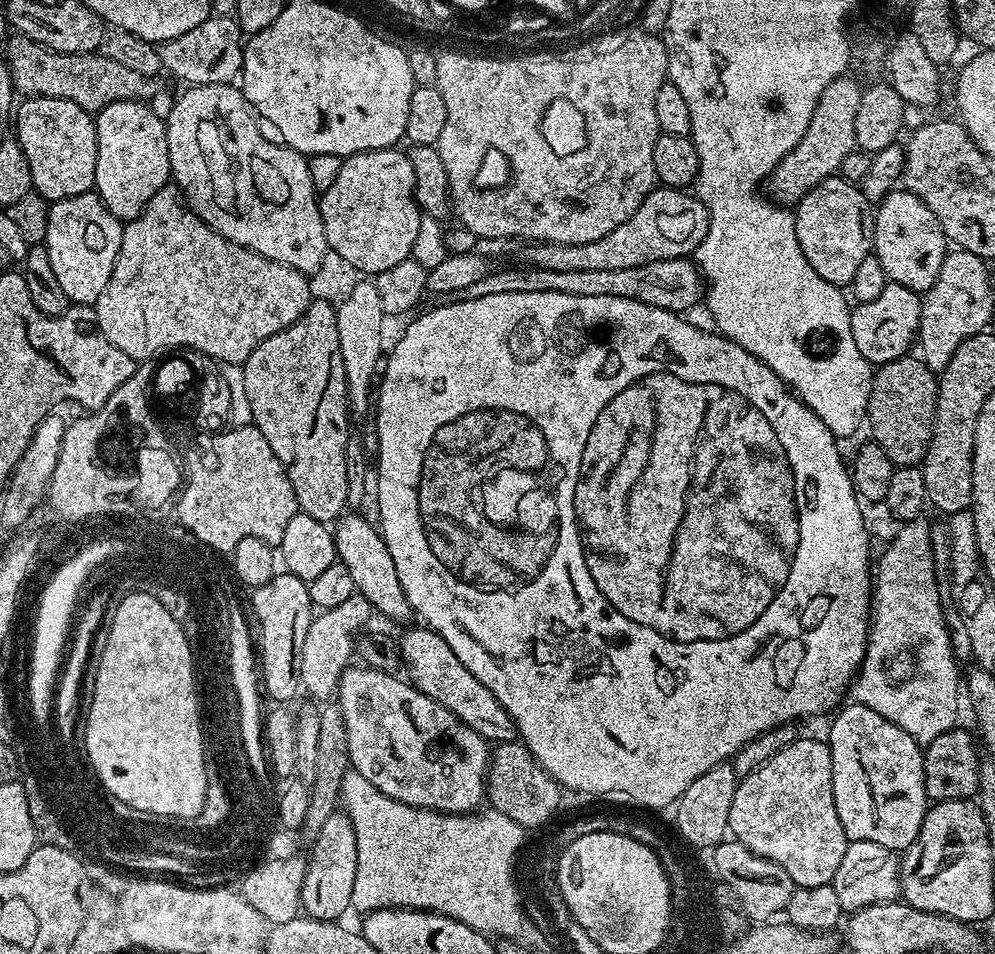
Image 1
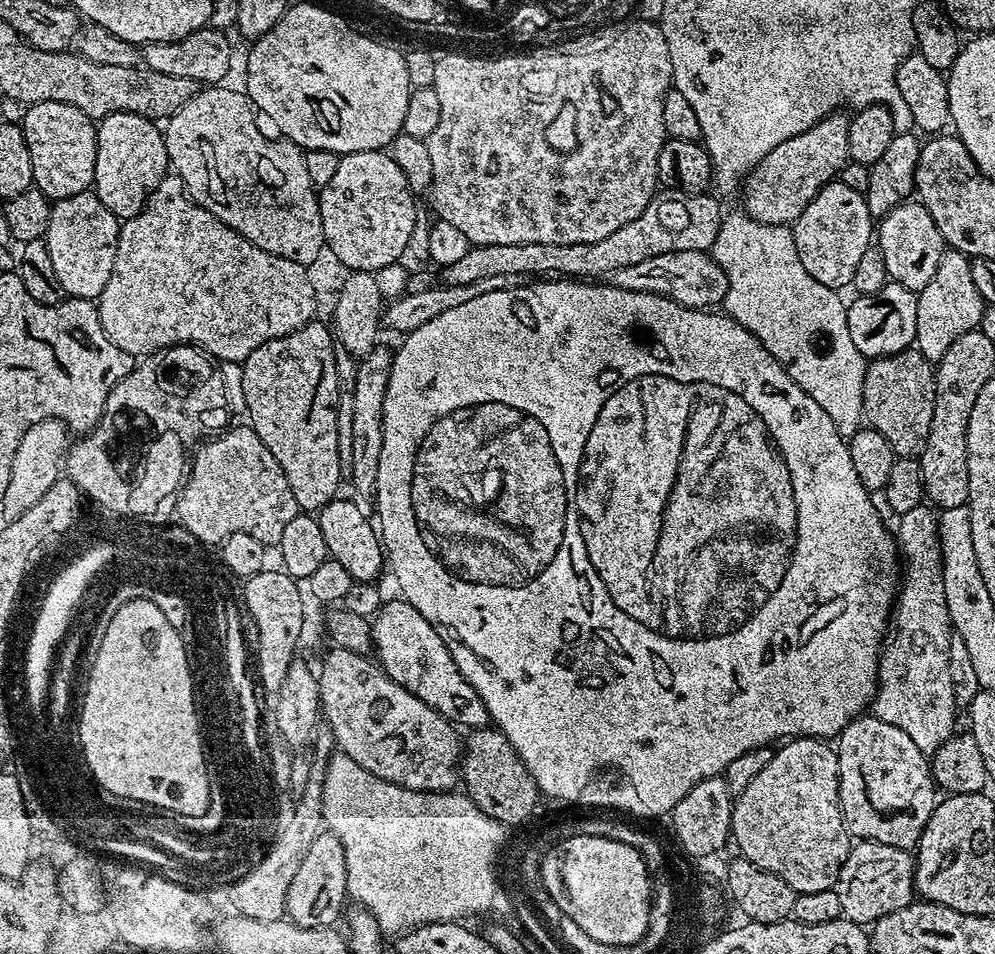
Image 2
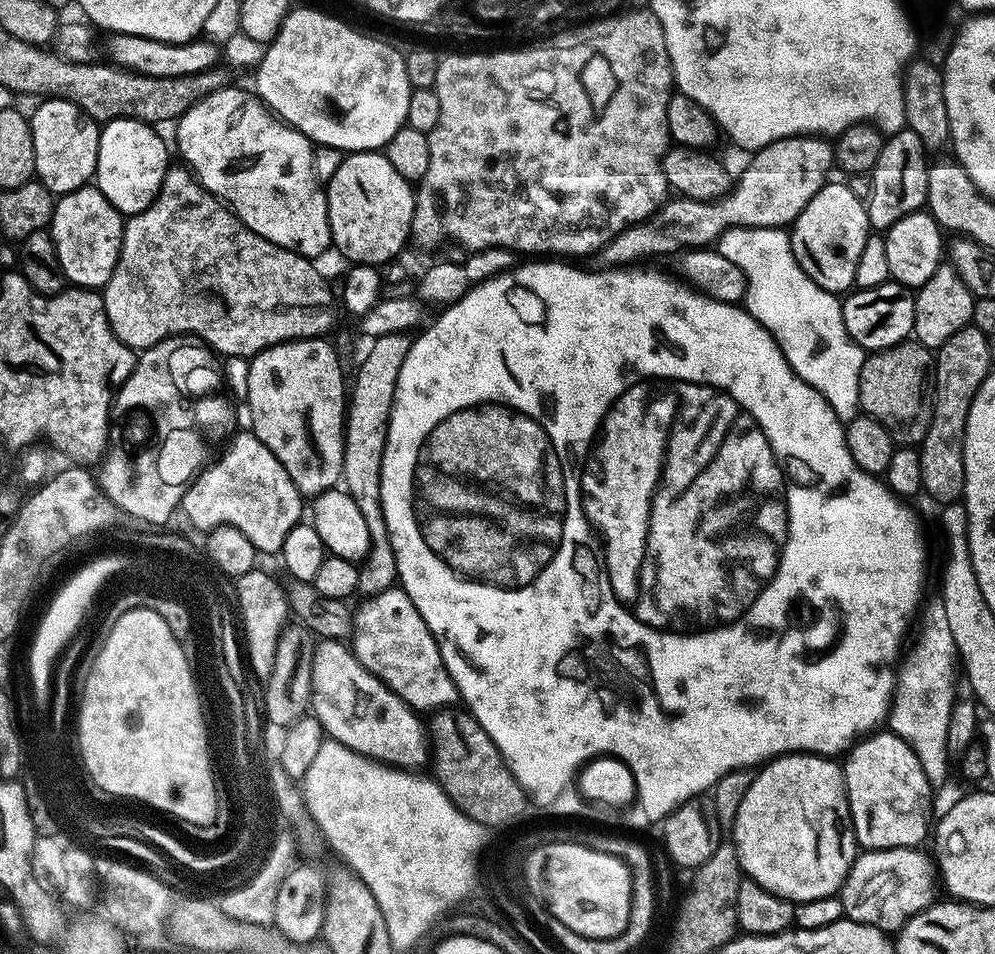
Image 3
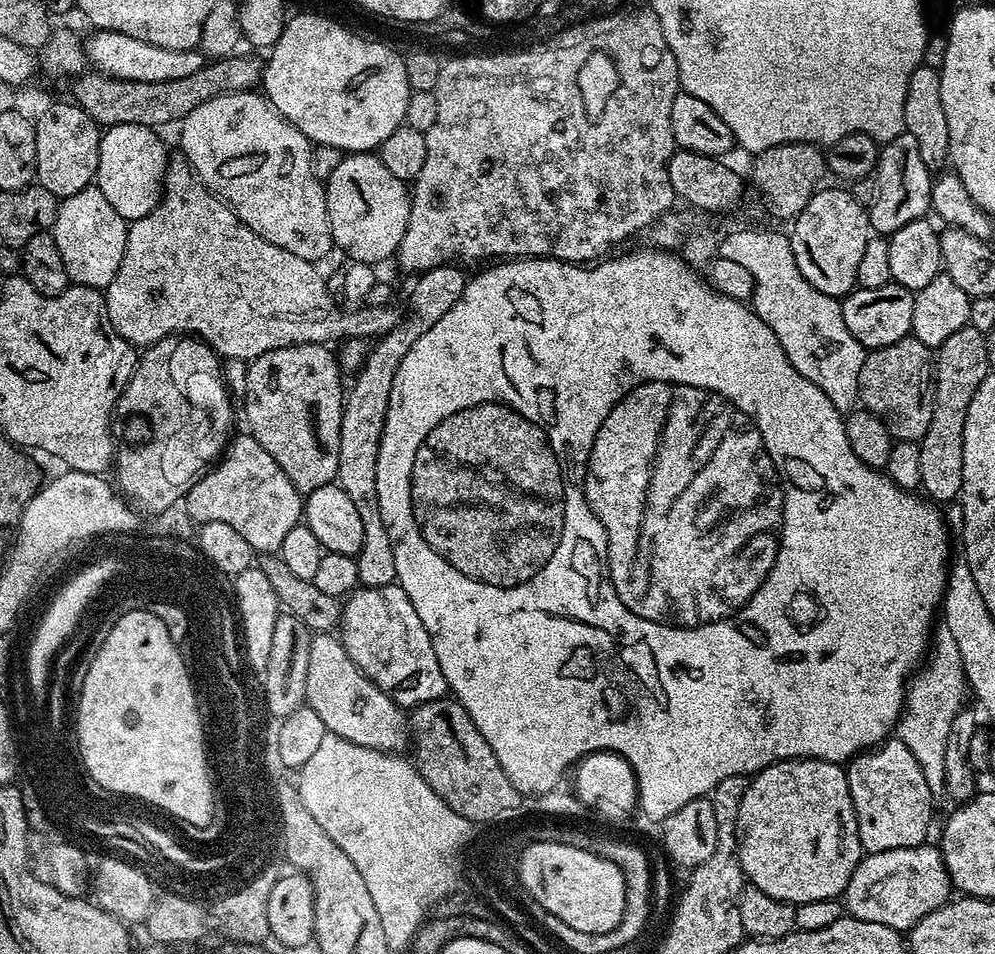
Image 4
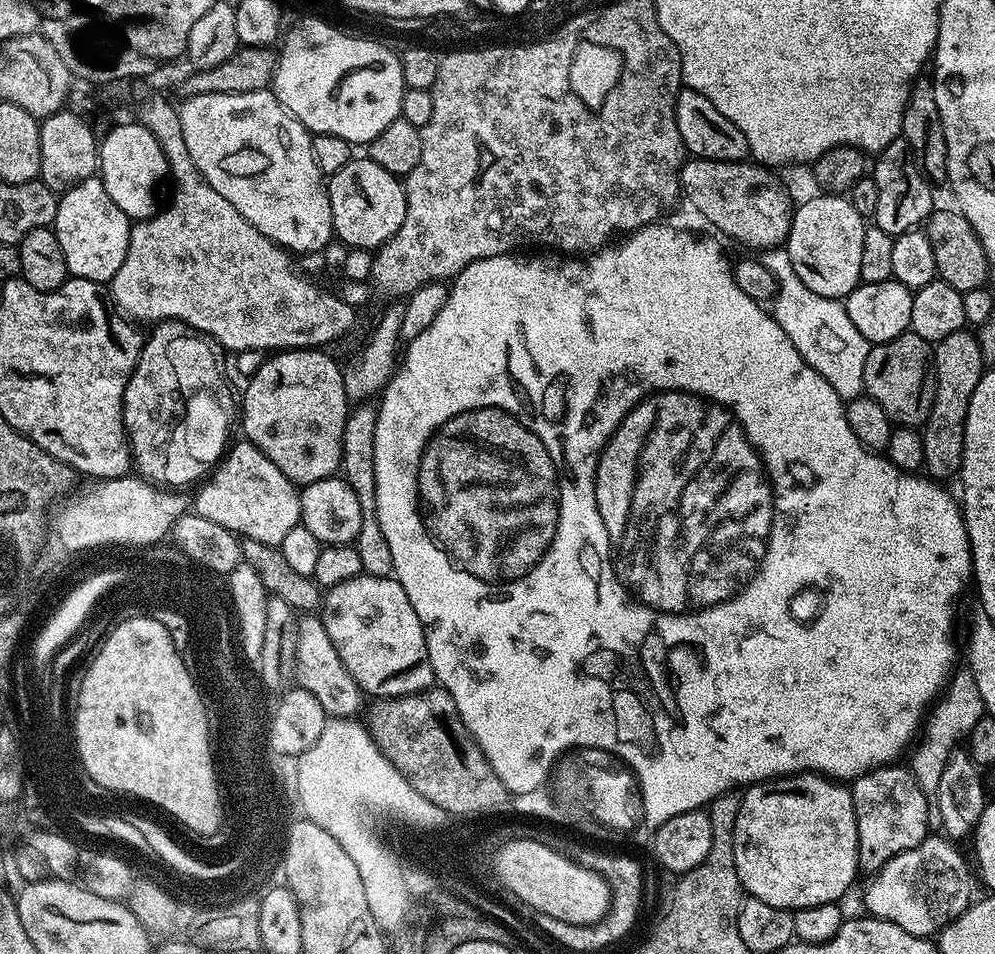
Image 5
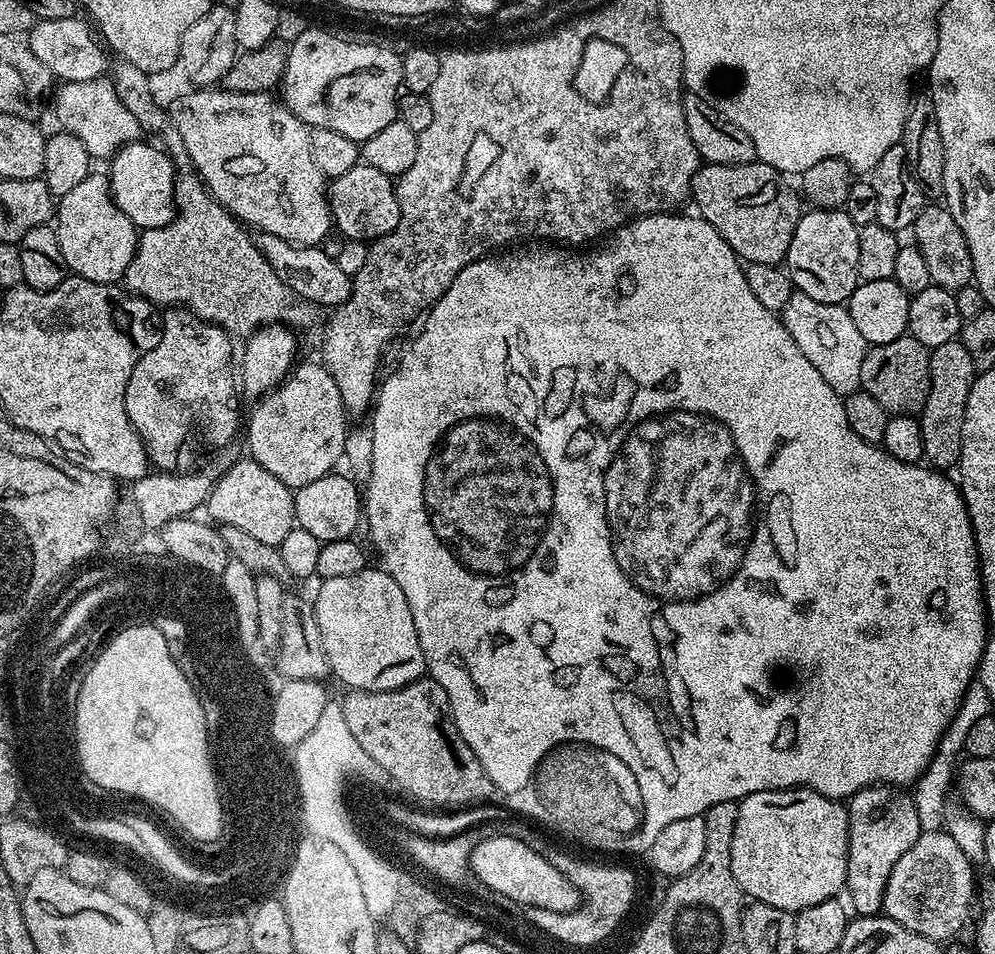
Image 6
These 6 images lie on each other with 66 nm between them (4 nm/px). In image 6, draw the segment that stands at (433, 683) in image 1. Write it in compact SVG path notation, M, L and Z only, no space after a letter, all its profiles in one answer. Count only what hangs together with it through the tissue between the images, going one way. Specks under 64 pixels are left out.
M369 566L346 578L320 580L314 615L329 673L357 692L398 690L425 675L424 655L406 594L383 567Z

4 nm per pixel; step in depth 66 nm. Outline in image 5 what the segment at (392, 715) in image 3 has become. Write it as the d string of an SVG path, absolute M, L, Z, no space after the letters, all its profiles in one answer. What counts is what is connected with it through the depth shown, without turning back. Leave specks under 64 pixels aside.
M304 614L296 621L296 629L298 630L298 646L296 647L296 671L294 673L295 683L310 694L314 694L314 698L318 698L318 702L322 702L322 710L332 718L353 718L365 707L365 693L354 682L354 678L346 670L346 666L342 666L342 658L338 658L338 652L334 650L334 644L330 642L330 634L326 634L323 619L316 614Z

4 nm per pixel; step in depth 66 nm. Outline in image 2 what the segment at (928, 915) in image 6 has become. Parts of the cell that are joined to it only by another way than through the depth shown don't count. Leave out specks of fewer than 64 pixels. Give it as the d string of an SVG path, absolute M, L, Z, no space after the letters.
M873 840L857 843L848 853L834 891L838 894L838 902L842 902L840 914L843 919L861 926L872 926L884 915L902 910L913 902L916 892L913 853L907 848L875 844Z

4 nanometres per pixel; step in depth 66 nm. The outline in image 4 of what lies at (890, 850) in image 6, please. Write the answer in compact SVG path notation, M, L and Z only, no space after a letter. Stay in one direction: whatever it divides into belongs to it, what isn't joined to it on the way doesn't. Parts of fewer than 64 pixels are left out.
M897 738L861 751L847 761L848 789L858 822L860 846L865 853L899 848L919 848L929 839L934 793L926 784L922 768Z

